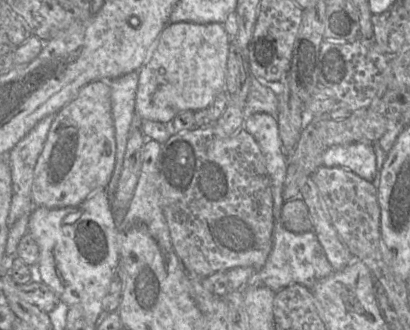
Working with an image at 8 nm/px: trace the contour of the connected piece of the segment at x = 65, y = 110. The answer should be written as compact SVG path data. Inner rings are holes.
M94 80L82 86L55 116L37 159L31 199L33 207L74 207L94 192L106 189L115 165L116 142L110 84Z

